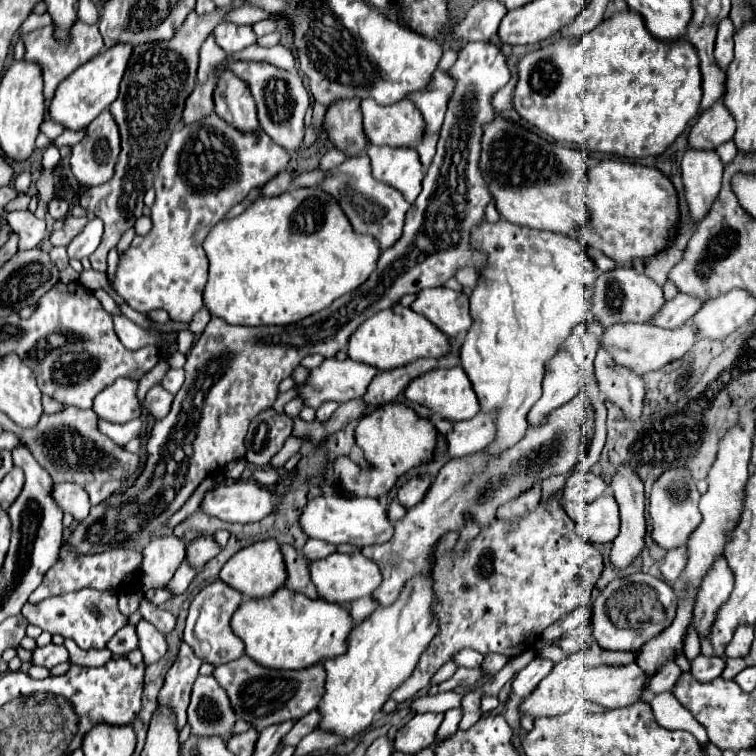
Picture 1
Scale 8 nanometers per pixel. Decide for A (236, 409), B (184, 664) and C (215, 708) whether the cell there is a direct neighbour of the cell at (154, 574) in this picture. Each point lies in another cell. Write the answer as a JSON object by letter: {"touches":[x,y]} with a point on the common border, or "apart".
{"A":{"touches":[150,541]},"B":"apart","C":"apart"}

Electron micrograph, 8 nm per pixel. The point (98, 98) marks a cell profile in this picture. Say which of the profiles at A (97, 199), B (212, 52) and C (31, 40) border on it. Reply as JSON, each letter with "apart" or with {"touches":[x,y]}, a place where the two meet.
{"A":{"touches":[121,78]},"B":"apart","C":{"touches":[73,71]}}

